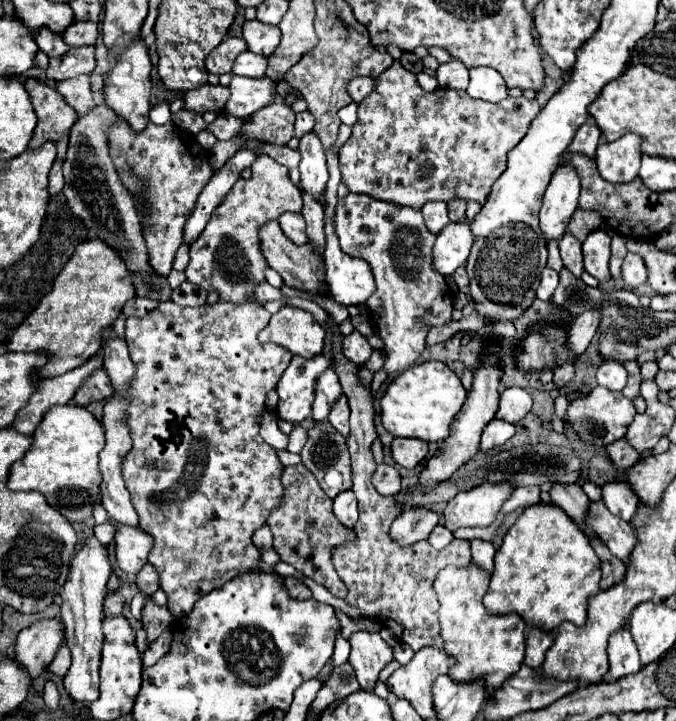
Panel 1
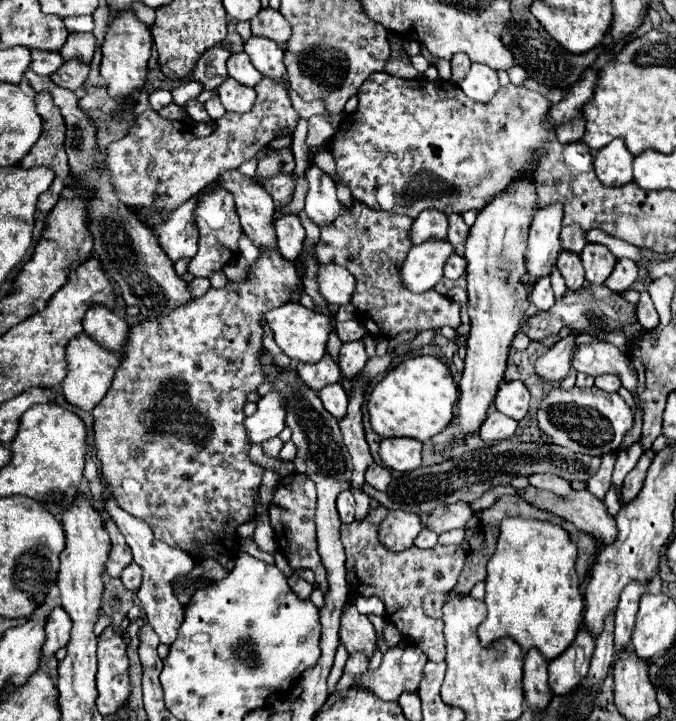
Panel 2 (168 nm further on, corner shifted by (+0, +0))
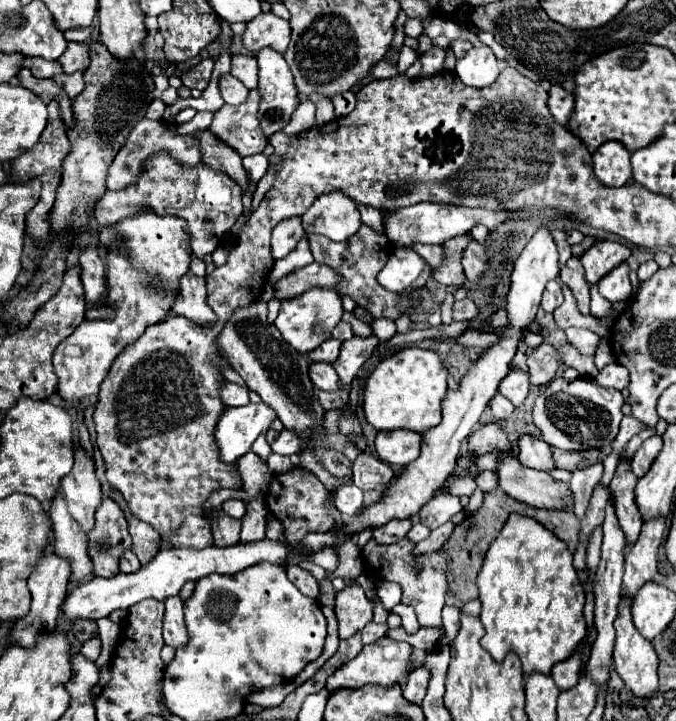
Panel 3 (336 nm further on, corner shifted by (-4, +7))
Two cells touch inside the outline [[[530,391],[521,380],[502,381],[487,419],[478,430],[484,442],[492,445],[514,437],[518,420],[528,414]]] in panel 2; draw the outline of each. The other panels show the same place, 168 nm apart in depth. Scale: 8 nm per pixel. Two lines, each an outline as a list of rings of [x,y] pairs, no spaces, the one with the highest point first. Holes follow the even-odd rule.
[[[521,380],[502,381],[492,402],[494,408],[515,421],[528,414],[529,405],[530,391]]]
[[[491,406],[487,419],[481,424],[481,429],[478,432],[484,442],[492,445],[514,437],[517,426],[518,421],[504,416],[503,413]]]

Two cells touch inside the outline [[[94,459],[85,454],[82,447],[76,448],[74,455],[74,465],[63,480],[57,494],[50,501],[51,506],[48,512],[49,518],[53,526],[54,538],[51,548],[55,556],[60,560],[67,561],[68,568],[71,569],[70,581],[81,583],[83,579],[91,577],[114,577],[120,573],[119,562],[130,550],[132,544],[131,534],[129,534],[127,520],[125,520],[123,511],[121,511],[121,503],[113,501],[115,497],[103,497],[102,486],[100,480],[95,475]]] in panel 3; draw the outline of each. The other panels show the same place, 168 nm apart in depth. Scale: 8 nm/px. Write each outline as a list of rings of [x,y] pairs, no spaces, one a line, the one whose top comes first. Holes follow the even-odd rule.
[[[82,447],[76,448],[74,465],[63,480],[57,494],[50,501],[48,512],[53,526],[54,538],[51,548],[55,556],[67,561],[71,569],[70,581],[81,583],[93,574],[93,560],[90,556],[90,532],[94,529],[95,513],[102,502],[102,486],[95,475],[94,459],[85,454]]]
[[[103,497],[102,502],[95,513],[95,525],[90,536],[90,556],[93,560],[93,574],[98,577],[114,577],[120,573],[119,562],[130,550],[132,544],[131,534],[129,534],[127,520],[125,520],[121,503],[113,501],[115,497]]]

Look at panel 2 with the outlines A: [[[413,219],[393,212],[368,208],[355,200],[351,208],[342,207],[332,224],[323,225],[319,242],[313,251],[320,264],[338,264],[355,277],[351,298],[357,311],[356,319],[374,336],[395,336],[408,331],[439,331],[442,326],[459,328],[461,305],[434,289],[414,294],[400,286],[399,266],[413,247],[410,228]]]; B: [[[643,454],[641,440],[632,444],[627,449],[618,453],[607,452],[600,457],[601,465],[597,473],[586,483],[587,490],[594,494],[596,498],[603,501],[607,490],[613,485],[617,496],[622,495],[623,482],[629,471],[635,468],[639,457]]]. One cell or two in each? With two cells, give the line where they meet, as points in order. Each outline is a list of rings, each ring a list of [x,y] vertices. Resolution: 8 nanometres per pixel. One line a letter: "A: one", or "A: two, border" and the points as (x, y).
A: one
B: two, border (616, 453), (611, 475), (612, 484)

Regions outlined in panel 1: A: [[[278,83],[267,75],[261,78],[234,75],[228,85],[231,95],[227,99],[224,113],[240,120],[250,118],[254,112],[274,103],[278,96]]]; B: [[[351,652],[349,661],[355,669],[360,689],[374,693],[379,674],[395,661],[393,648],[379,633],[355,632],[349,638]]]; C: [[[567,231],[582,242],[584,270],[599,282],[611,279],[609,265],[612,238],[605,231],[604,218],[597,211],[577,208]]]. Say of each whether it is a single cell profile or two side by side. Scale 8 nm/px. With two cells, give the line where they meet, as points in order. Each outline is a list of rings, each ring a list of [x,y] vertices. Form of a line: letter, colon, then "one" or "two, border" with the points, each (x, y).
A: one
B: one
C: two, border (604, 226), (602, 225), (593, 230), (582, 242)

